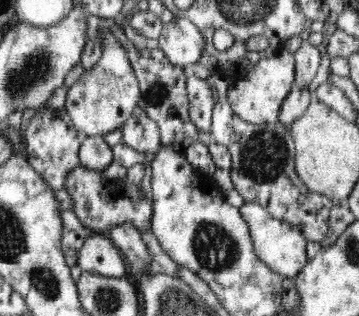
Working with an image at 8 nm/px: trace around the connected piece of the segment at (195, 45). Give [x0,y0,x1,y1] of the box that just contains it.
[158,17,205,68]

